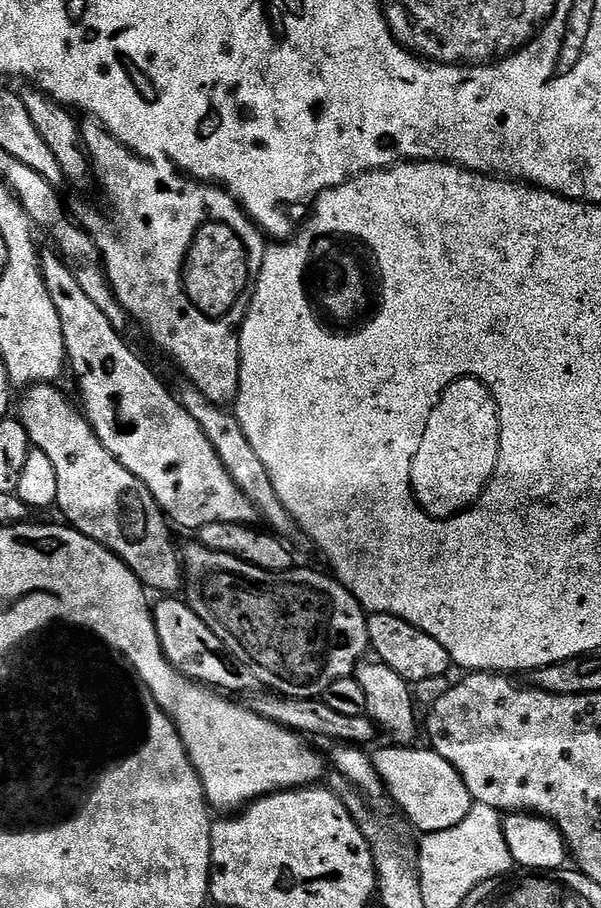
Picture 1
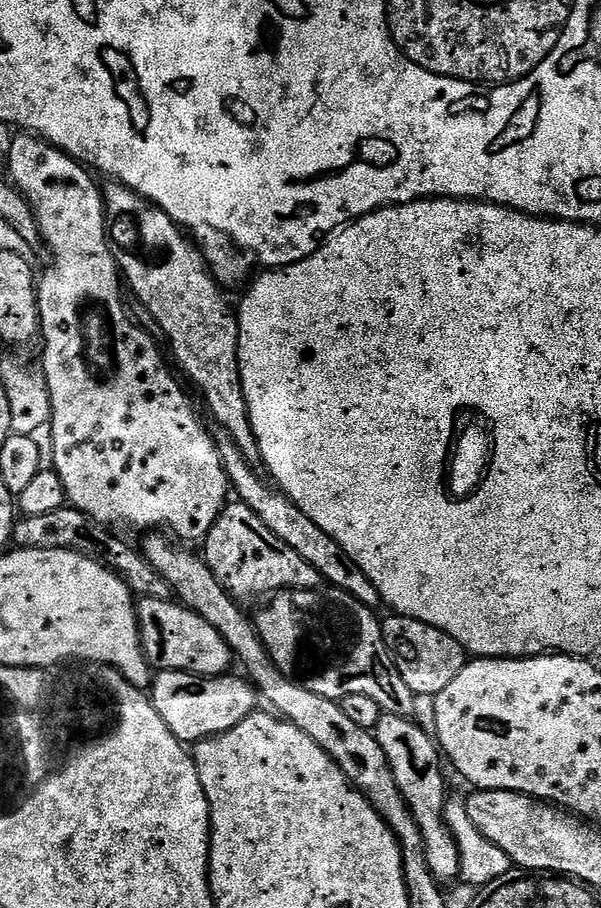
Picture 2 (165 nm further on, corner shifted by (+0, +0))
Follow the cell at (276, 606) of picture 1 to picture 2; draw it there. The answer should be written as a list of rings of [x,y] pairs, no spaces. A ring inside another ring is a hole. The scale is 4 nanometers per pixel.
[[[331,586],[323,590],[286,588],[265,604],[268,605],[254,616],[256,633],[274,666],[288,680],[337,702],[350,694],[366,694],[366,698],[378,702],[381,713],[405,718],[417,715],[418,698],[402,682],[402,674],[398,674],[386,650],[381,621],[378,616],[376,620],[373,609]]]

